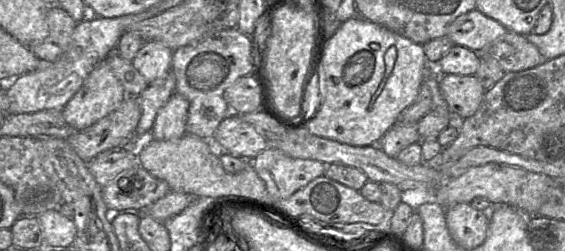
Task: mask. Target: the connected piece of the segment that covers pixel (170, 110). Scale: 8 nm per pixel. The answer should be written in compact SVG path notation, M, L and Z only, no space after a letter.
M174 93L160 110L150 132L150 138L158 141L171 141L186 134L189 102L180 94Z

